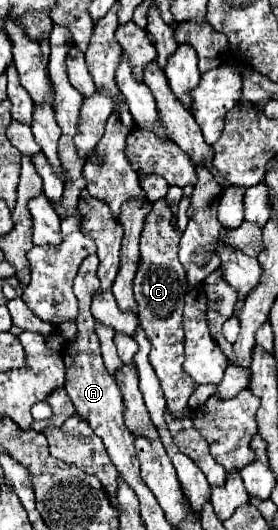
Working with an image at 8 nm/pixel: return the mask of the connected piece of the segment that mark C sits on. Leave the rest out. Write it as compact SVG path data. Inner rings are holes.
M158 200L152 204L144 220L144 230L140 236L140 266L134 278L134 298L138 304L138 320L142 330L146 332L152 350L150 350L150 364L162 384L168 410L174 416L184 416L186 402L196 390L194 380L182 370L184 362L184 330L182 330L182 308L184 308L184 294L186 294L186 274L178 260L178 242L180 230L172 226L172 210L168 208L166 200Z

